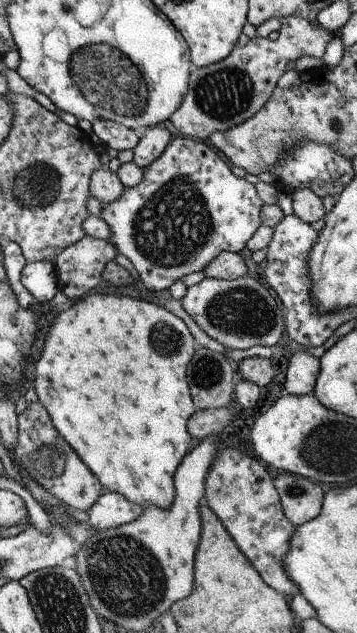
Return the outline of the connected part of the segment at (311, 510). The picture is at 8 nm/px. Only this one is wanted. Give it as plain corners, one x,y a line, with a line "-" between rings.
287,473
276,475
273,481
279,492
284,514
294,526
303,525
321,513
321,503
325,497
321,484

